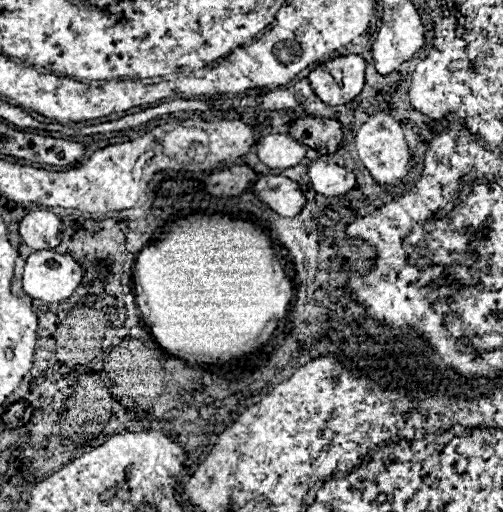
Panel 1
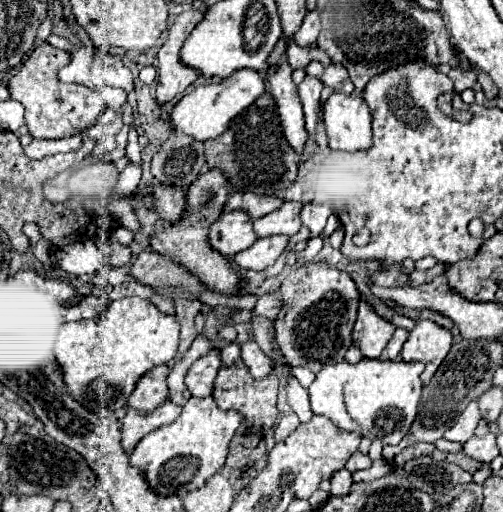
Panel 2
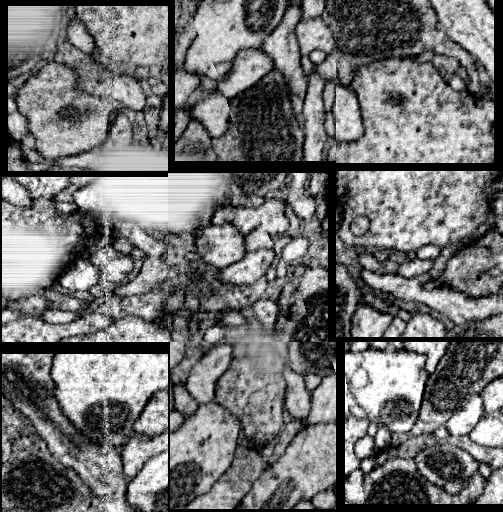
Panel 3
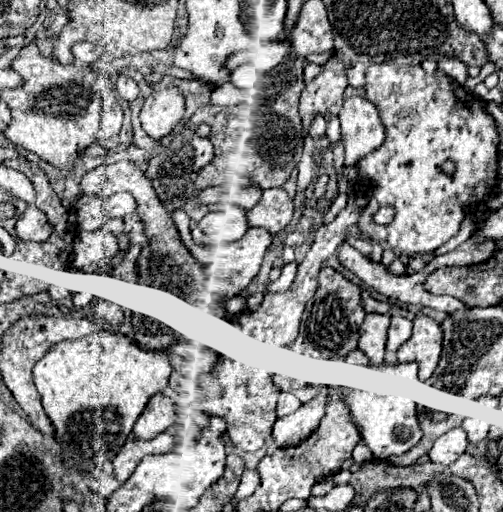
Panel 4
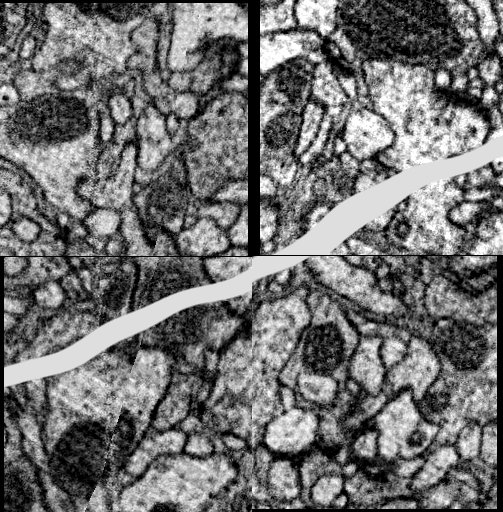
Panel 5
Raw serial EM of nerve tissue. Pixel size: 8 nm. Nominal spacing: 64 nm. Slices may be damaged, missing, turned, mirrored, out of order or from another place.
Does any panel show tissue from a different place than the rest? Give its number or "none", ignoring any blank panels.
1

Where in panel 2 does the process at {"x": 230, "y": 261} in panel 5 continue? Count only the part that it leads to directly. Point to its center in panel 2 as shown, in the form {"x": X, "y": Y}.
{"x": 266, "y": 251}

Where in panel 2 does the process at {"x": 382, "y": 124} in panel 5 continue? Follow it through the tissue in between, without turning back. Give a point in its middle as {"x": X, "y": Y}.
{"x": 347, "y": 119}

